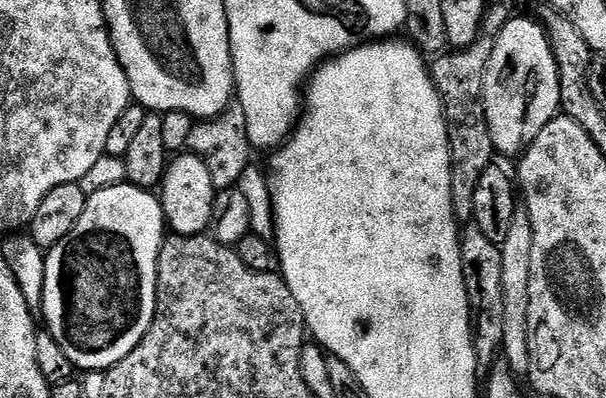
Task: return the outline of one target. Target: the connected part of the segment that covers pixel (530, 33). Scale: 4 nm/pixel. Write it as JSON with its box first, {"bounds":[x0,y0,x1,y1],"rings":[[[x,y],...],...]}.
{"bounds":[485,17,561,156],"rings":[[[514,17],[495,39],[495,49],[491,53],[491,61],[487,61],[485,74],[485,112],[487,125],[491,129],[493,150],[498,156],[520,156],[543,133],[543,129],[552,119],[556,119],[561,111],[559,97],[559,69],[555,65],[553,49],[549,44],[549,34],[536,18],[520,19]]]}

